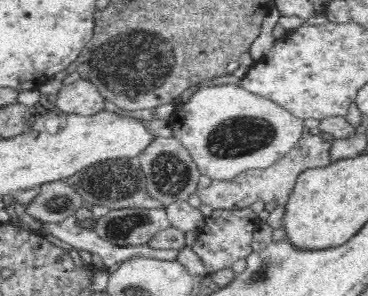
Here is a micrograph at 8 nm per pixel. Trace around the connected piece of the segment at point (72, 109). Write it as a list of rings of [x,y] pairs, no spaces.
[[[80,78],[70,85],[64,85],[57,94],[56,106],[66,114],[92,116],[104,110],[104,98],[96,85]]]

